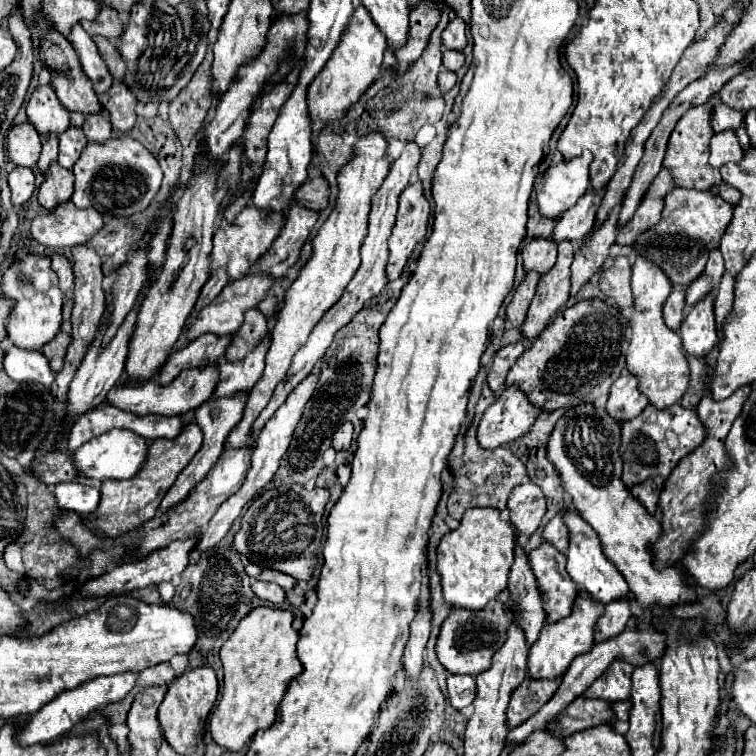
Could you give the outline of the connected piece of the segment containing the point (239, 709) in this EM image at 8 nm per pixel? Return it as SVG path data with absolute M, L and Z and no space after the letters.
M268 606L256 608L238 624L234 634L220 648L224 692L210 716L210 736L218 746L238 752L252 740L256 730L270 728L274 724L286 686L302 670L296 656L298 632L292 628L292 620L294 616L288 610Z

